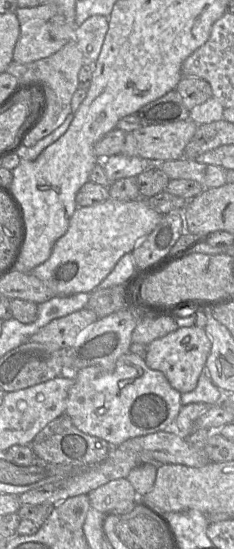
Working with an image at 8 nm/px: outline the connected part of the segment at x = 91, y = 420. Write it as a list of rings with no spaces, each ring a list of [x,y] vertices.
[[[128,352],[120,356],[112,372],[96,366],[78,370],[67,396],[65,413],[73,425],[90,436],[104,439],[111,447],[118,447],[128,439],[158,431],[173,431],[172,424],[181,409],[181,393],[175,390],[160,371],[149,368],[144,359]]]

